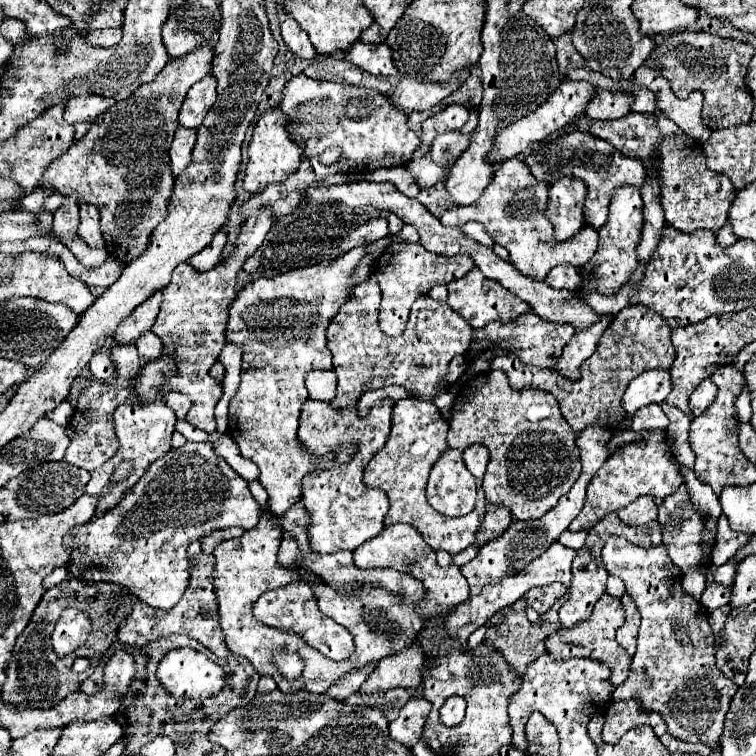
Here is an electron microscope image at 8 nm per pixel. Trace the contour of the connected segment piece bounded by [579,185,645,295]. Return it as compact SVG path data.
M623 185L615 191L611 205L609 205L609 223L599 229L599 249L591 257L589 263L585 263L579 273L585 277L581 281L581 289L585 293L601 293L601 295L613 295L625 285L631 277L631 273L637 269L637 245L641 239L641 229L643 229L643 199L639 189Z

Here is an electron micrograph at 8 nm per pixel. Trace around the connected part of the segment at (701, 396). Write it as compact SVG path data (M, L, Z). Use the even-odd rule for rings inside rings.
M705 379L693 393L689 399L689 407L693 411L693 415L701 415L713 401L717 395L717 387L713 385L711 379Z

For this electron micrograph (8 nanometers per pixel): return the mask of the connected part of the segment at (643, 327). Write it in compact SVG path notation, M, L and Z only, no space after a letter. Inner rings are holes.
M631 305L625 307L605 329L605 333L597 343L595 353L581 365L581 375L577 381L563 381L551 369L521 365L521 361L517 361L513 353L505 357L495 357L491 361L491 369L505 371L509 375L509 383L513 389L535 387L553 393L555 399L559 401L565 421L579 435L587 425L601 425L615 429L625 419L621 397L629 381L647 369L671 369L673 357L675 349L671 345L671 327L667 325L667 321L645 305Z

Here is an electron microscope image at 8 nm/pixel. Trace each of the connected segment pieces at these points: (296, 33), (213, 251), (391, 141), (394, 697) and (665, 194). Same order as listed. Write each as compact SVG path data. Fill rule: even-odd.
M279 11L279 17L281 17L281 37L291 47L291 51L301 59L313 59L317 53L307 37L307 33L303 33L297 27L297 21L291 19L285 11Z
M219 229L219 233L215 233L213 241L205 249L201 249L201 253L195 253L189 259L189 263L197 271L209 271L209 269L213 269L221 261L221 251L225 247L225 241L227 241L227 235L225 235L223 229Z
M299 73L285 85L279 109L287 117L291 139L303 149L303 157L311 163L317 177L321 177L323 167L319 155L329 147L343 149L343 157L337 163L339 173L371 173L383 167L405 165L421 145L417 133L407 127L407 115L397 111L387 95L373 89L317 81Z
M391 689L391 691L385 691L385 693L375 693L375 695L353 695L347 703L353 703L353 705L365 705L365 707L373 707L373 705L379 705L383 711L385 711L385 719L387 723L395 721L397 719L397 713L401 711L401 707L405 705L405 701L409 701L409 691L407 689Z
M627 113L625 117L615 119L615 121L593 121L589 133L595 135L595 137L599 137L599 139L609 141L625 157L641 159L641 161L645 161L647 169L655 169L657 179L659 179L659 185L661 185L661 189L659 189L661 207L663 207L663 213L665 213L665 219L667 219L669 225L673 225L675 229L679 229L683 233L693 233L697 229L719 231L725 225L727 215L729 215L729 205L733 203L733 197L737 195L735 187L731 185L729 177L707 169L705 155L703 155L701 145L697 141L693 141L691 137L687 137L685 133L681 133L681 129L673 121L669 121L665 115L661 115L661 113L659 115ZM653 157L655 157L655 167L651 167L651 163L649 163Z

